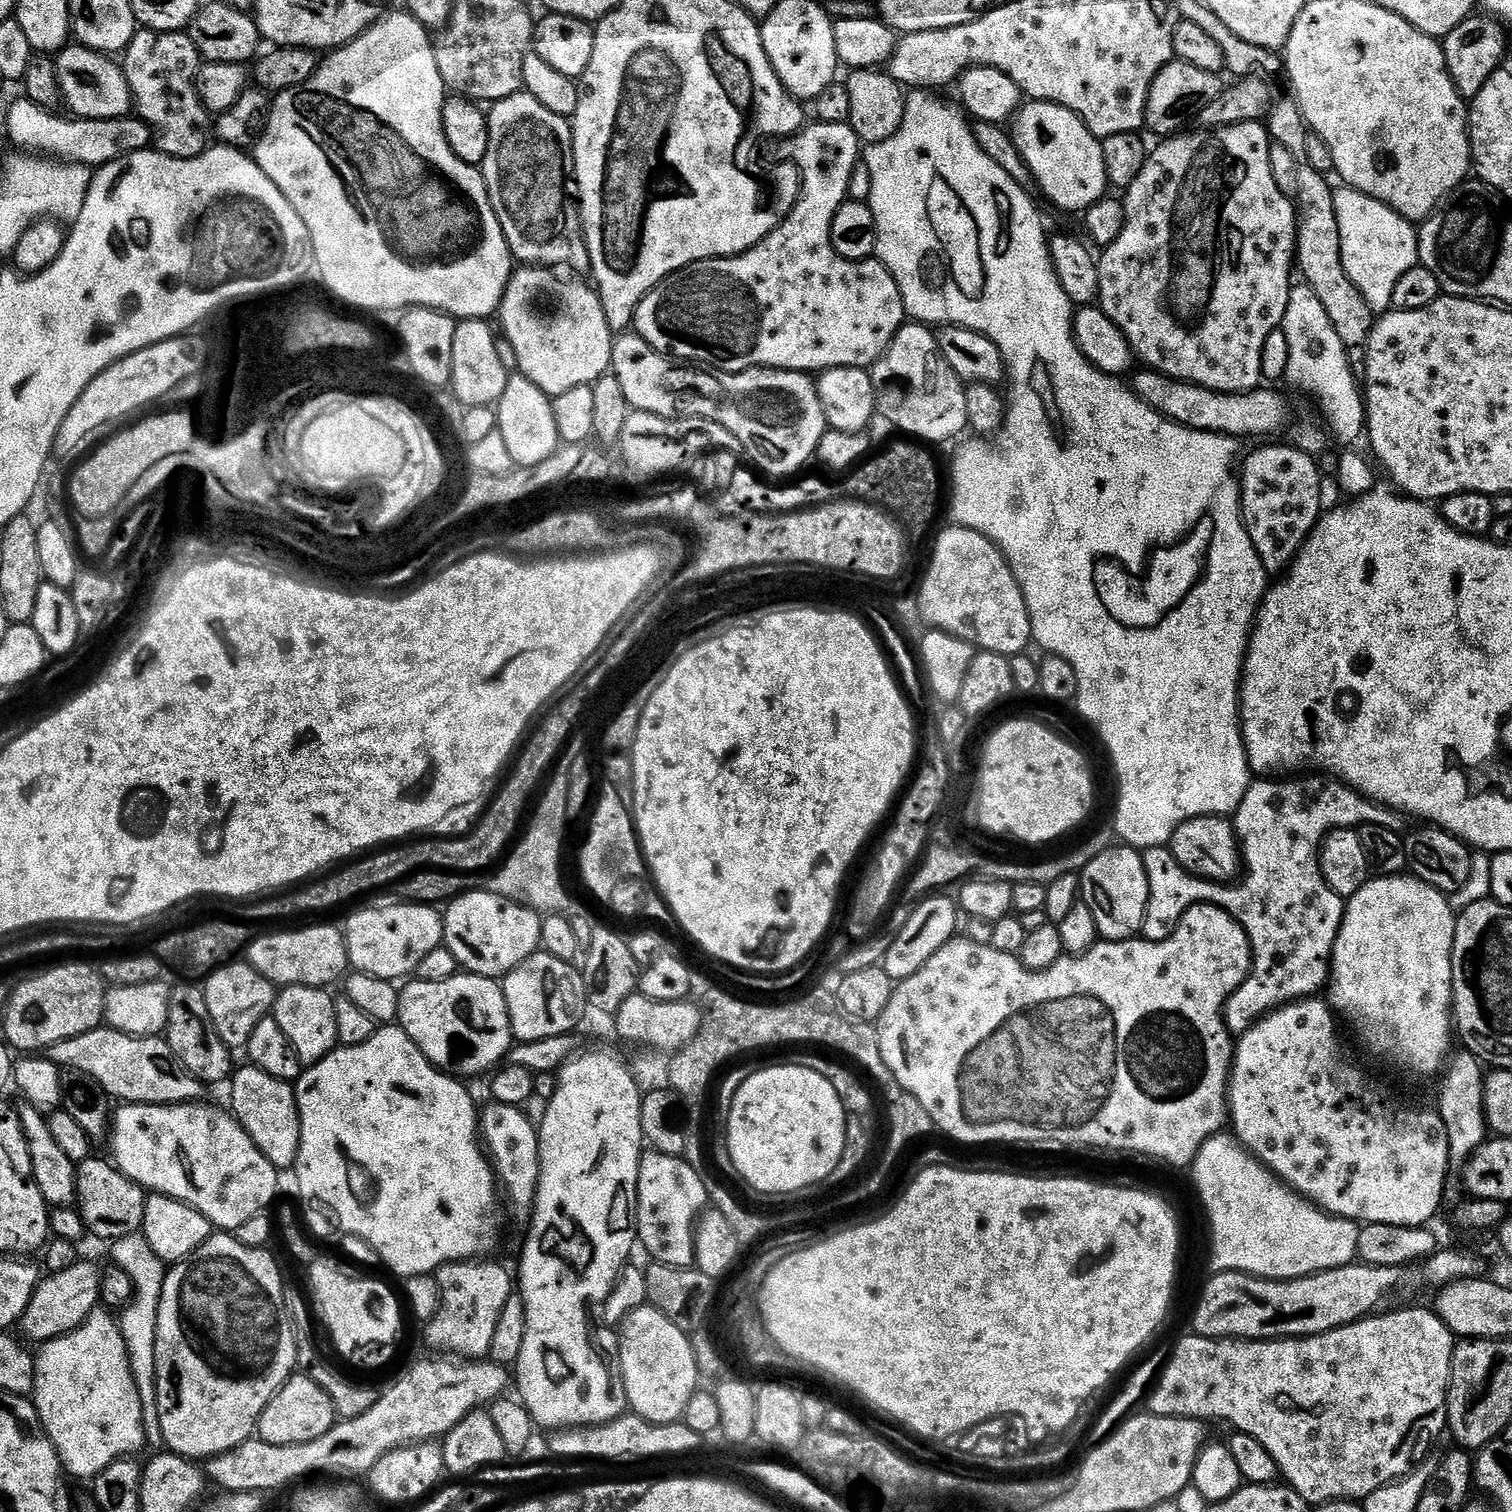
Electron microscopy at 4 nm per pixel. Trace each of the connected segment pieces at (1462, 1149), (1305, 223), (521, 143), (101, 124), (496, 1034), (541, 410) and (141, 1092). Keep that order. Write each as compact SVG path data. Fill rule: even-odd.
M1453 1051L1447 1057L1446 1063L1439 1073L1440 1089L1436 1092L1436 1104L1442 1122L1446 1122L1446 1130L1450 1138L1451 1163L1456 1166L1462 1166L1465 1161L1470 1159L1472 1153L1477 1152L1489 1139L1488 1123L1484 1121L1484 1077L1485 1069L1480 1069L1480 1060L1472 1052Z
M1300 162L1296 168L1296 196L1294 203L1296 206L1296 259L1298 272L1304 275L1303 283L1308 286L1310 291L1317 295L1317 301L1322 302L1323 309L1329 315L1330 324L1338 338L1345 347L1346 358L1349 365L1354 370L1364 367L1365 360L1368 359L1368 343L1372 333L1374 323L1374 313L1371 307L1364 301L1364 296L1350 282L1346 270L1342 266L1342 234L1338 234L1338 214L1334 210L1334 198L1336 193L1333 185L1328 185L1325 173L1315 172L1307 162Z
M521 90L518 94L514 94L505 100L495 101L495 103L491 105L491 108L487 113L488 143L484 146L482 175L484 177L484 185L488 191L488 197L492 203L492 209L498 218L498 222L502 226L502 234L510 246L513 257L515 257L515 259L524 266L557 266L556 264L565 264L566 267L573 268L573 270L576 271L573 273L587 273L590 268L588 263L588 244L584 240L584 229L580 222L580 209L577 201L573 199L573 197L572 200L568 197L568 188L570 192L570 173L573 171L571 123L569 123L565 117L554 114L554 110L546 110L546 106L542 106L542 102L538 102L538 98L534 98L526 90Z
M27 98L14 101L8 108L8 136L20 147L17 149L28 154L43 154L60 162L99 166L145 151L154 140L153 129L132 114L109 120L63 120L54 113Z
M457 974L454 978L446 978L446 982L422 982L412 978L403 987L399 989L398 1027L412 1039L418 1050L422 1050L434 1067L460 1076L480 1074L492 1067L495 1069L507 1057L514 1043L511 1020L501 985L493 977Z
M516 374L509 379L506 390L502 394L502 398L496 408L496 422L498 430L502 434L502 439L506 442L506 450L510 450L510 458L513 465L529 468L538 462L546 462L546 458L550 458L550 454L554 454L557 448L561 447L558 426L554 423L552 400L525 376Z
M101 1026L90 1030L86 1034L78 1034L78 1038L70 1038L66 1042L58 1042L47 1049L47 1059L60 1065L61 1069L73 1068L84 1076L93 1080L99 1091L107 1094L113 1101L126 1104L186 1104L196 1102L206 1092L205 1085L185 1070L174 1058L167 1039L160 1036L127 1036L118 1030Z

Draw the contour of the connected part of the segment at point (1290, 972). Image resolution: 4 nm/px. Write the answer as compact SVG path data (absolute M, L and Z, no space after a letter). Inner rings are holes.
M1312 774L1309 780L1300 780L1304 778L1256 778L1249 783L1246 794L1242 798L1239 808L1234 813L1234 827L1236 830L1236 839L1240 855L1242 857L1243 876L1239 882L1217 882L1214 880L1201 880L1199 876L1193 876L1191 872L1185 872L1184 867L1176 861L1171 847L1162 848L1146 848L1143 849L1144 865L1146 866L1146 882L1148 883L1148 905L1146 906L1146 914L1144 915L1144 927L1142 936L1145 940L1165 940L1172 936L1172 929L1180 923L1184 913L1188 909L1193 908L1195 904L1212 904L1215 908L1220 908L1226 914L1230 914L1244 928L1244 932L1248 936L1248 941L1252 947L1252 971L1248 973L1248 981L1238 989L1234 995L1228 998L1224 1003L1224 1024L1228 1027L1229 1033L1239 1034L1250 1030L1260 1021L1263 1016L1281 1008L1284 1004L1290 1004L1293 1000L1306 1000L1317 995L1316 992L1325 987L1330 979L1330 961L1332 958L1332 947L1338 938L1338 930L1340 923L1344 920L1344 909L1346 907L1345 897L1334 894L1334 890L1330 890L1330 886L1324 884L1324 879L1320 873L1320 845L1324 839L1328 837L1329 832L1333 832L1336 828L1356 828L1362 824L1380 824L1386 830L1391 832L1403 833L1405 831L1405 817L1397 812L1394 808L1385 808L1375 804L1373 800L1363 796L1360 792L1356 792L1350 785L1344 783L1339 778L1325 778L1320 774Z

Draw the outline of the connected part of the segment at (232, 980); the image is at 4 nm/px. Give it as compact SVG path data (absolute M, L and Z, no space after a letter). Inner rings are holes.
M229 962L223 968L208 973L203 981L204 997L218 1038L233 1050L247 1049L252 1028L263 1016L269 1015L276 1002L278 988L263 977L258 970L245 962Z

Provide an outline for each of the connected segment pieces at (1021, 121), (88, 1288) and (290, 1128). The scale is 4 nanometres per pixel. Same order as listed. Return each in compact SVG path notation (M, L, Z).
M1032 100L1016 113L1010 131L1027 171L1050 203L1057 204L1064 212L1080 214L1105 199L1104 191L1109 191L1110 185L1100 140L1073 112L1045 100Z
M76 1261L72 1267L58 1273L43 1277L34 1295L31 1296L30 1306L20 1319L25 1336L37 1344L45 1344L56 1336L64 1336L68 1332L85 1323L101 1301L100 1285L102 1270L92 1262Z
M237 1067L231 1077L231 1115L250 1134L254 1146L277 1170L295 1169L300 1149L300 1111L296 1105L296 1089L289 1081L270 1078L261 1068Z

